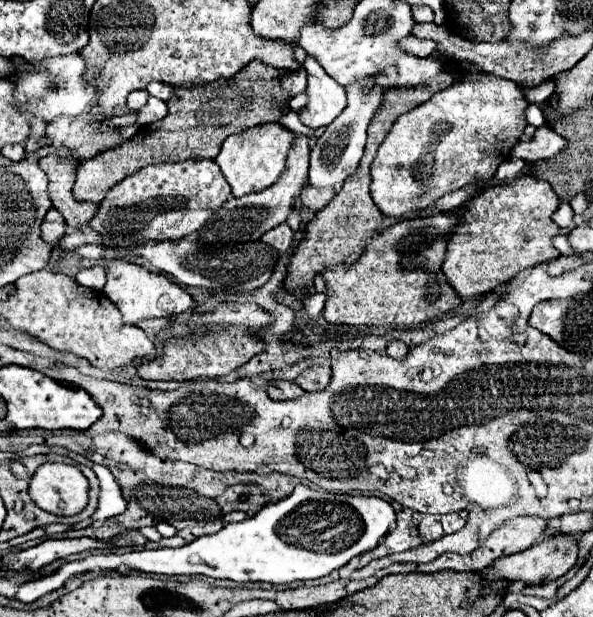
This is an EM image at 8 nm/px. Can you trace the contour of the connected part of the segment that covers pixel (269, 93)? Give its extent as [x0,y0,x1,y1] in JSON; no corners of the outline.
[72,63,288,203]

